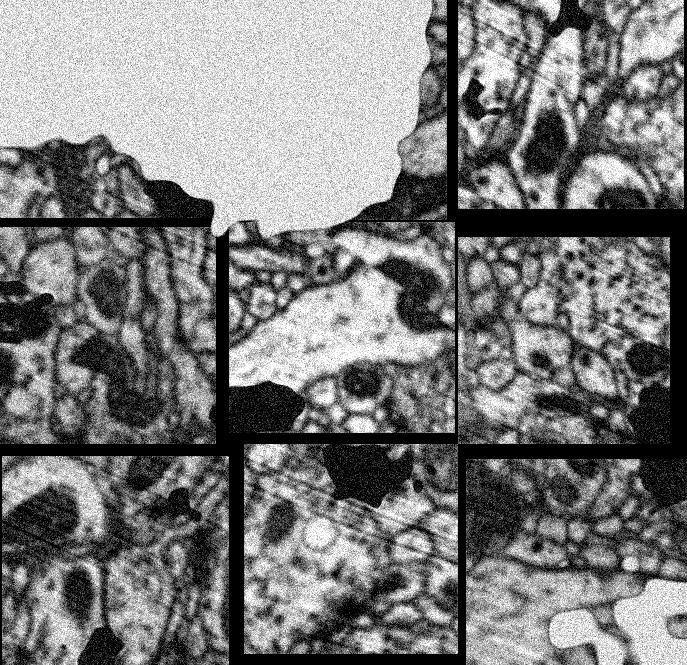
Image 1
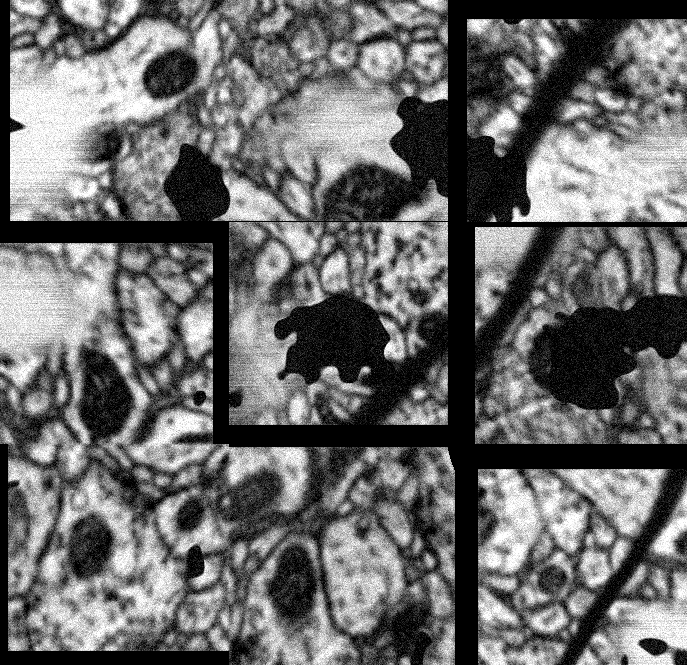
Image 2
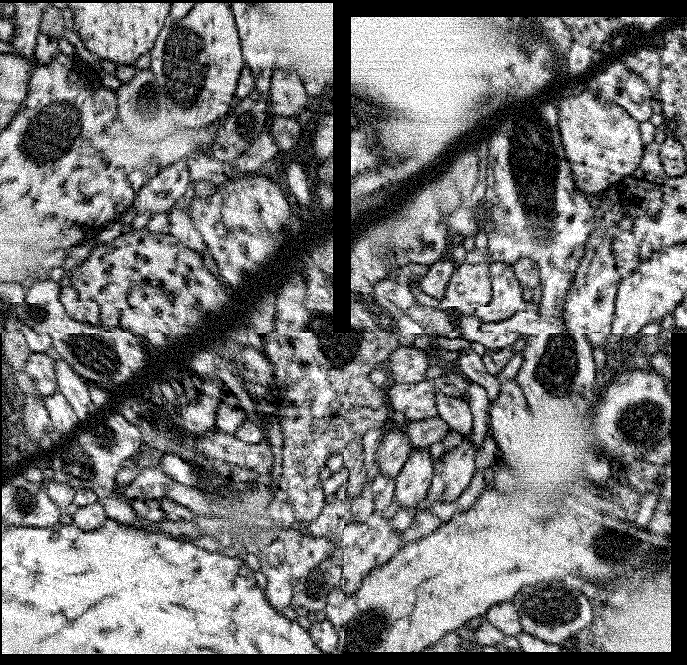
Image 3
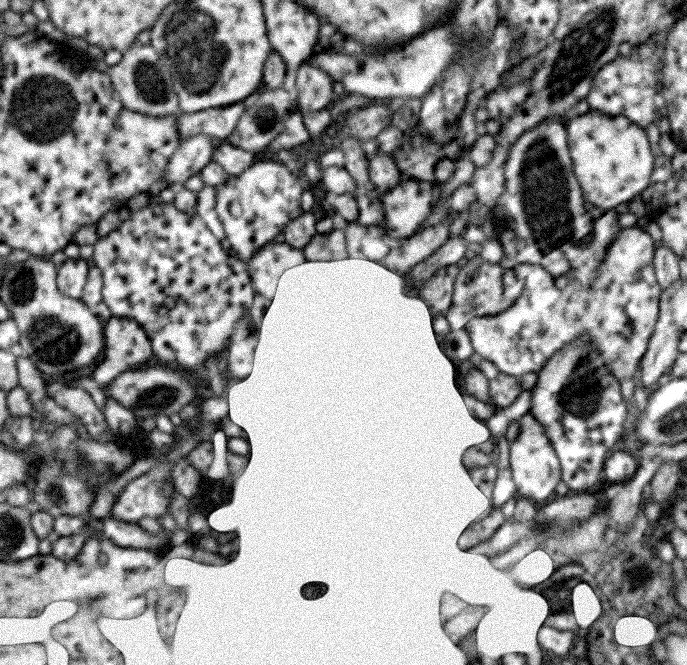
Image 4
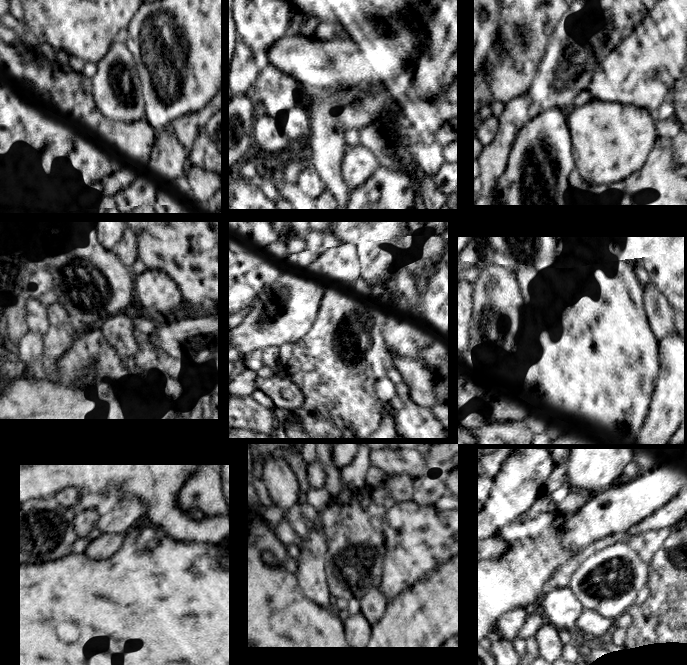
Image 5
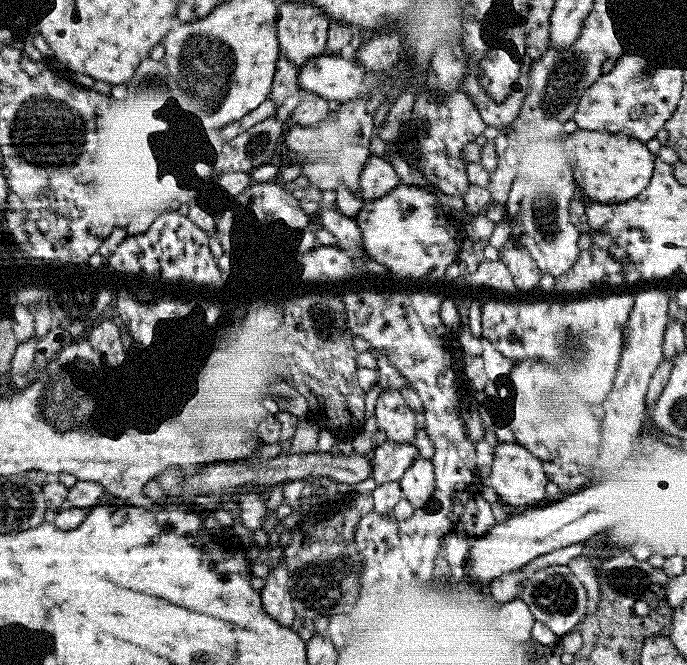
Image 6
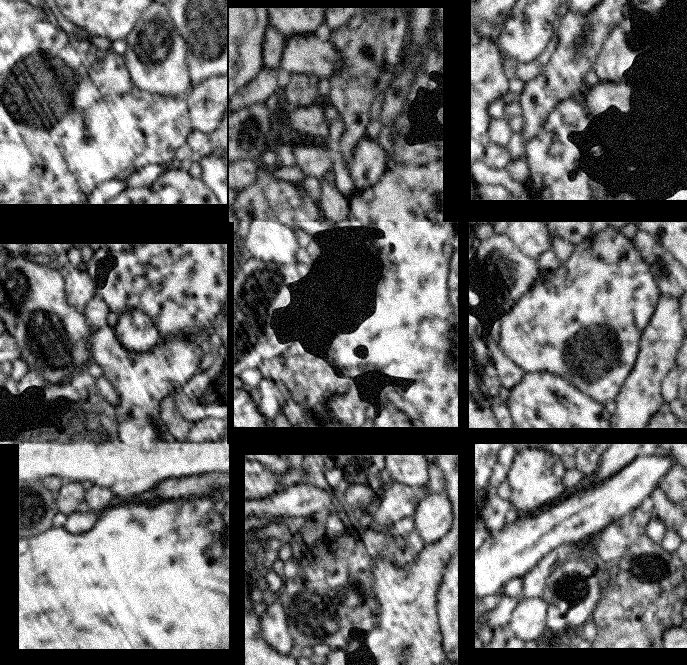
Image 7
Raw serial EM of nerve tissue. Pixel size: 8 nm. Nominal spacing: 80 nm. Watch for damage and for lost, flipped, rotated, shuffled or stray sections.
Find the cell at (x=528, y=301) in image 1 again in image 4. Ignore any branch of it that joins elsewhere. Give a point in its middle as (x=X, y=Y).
(x=71, y=275)

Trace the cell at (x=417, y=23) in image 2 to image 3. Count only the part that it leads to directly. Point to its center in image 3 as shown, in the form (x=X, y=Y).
(x=421, y=433)

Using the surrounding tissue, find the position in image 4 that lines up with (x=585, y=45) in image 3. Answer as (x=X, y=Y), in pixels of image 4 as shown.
(x=566, y=20)

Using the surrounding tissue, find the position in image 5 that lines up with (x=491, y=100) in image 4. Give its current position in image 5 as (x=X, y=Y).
(x=499, y=85)

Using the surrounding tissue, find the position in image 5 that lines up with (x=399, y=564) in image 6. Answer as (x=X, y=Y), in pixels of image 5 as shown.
(x=435, y=548)

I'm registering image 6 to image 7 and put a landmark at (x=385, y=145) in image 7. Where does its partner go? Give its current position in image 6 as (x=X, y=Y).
(x=392, y=156)

